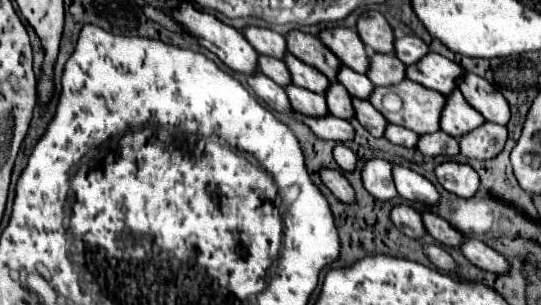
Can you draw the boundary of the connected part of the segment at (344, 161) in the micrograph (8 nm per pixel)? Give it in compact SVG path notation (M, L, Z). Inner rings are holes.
M343 144L335 146L333 156L335 156L335 162L341 166L343 172L353 172L357 168L357 156Z

